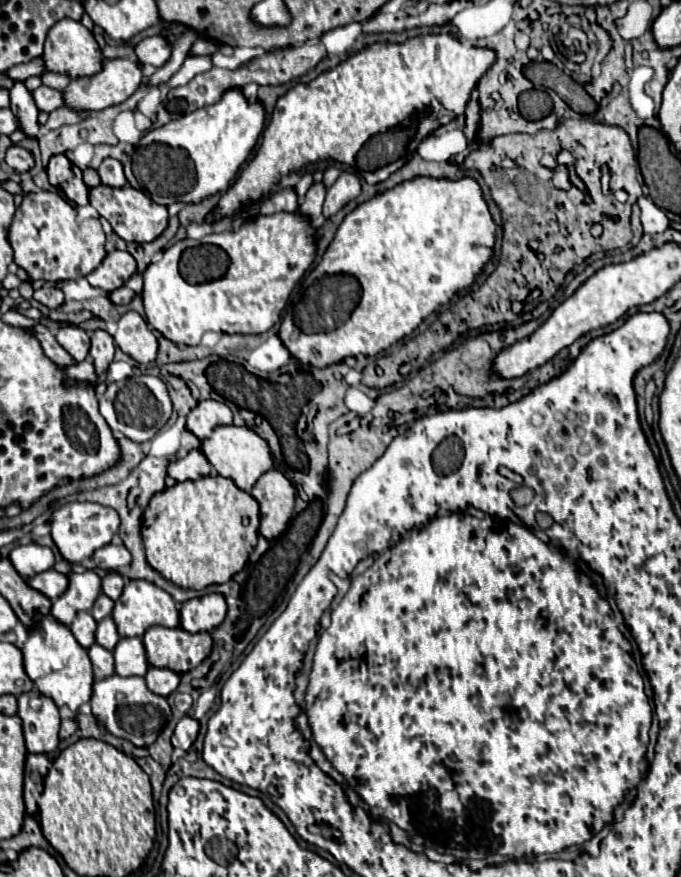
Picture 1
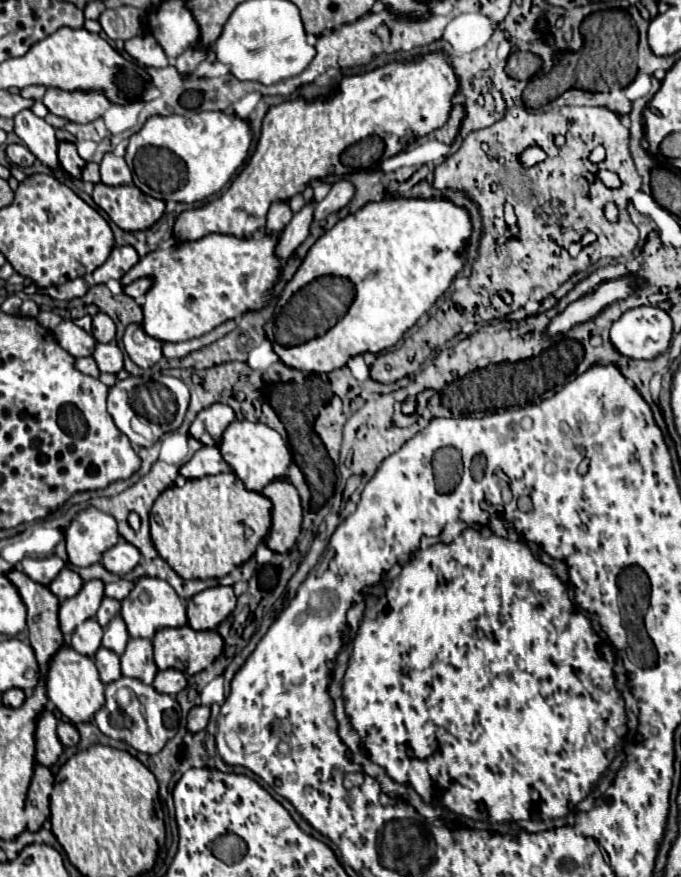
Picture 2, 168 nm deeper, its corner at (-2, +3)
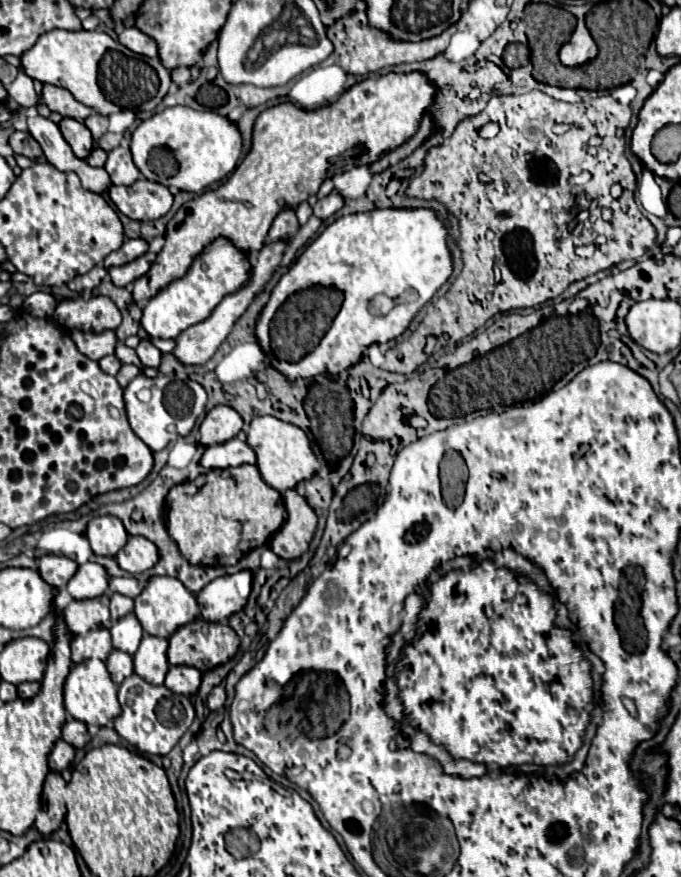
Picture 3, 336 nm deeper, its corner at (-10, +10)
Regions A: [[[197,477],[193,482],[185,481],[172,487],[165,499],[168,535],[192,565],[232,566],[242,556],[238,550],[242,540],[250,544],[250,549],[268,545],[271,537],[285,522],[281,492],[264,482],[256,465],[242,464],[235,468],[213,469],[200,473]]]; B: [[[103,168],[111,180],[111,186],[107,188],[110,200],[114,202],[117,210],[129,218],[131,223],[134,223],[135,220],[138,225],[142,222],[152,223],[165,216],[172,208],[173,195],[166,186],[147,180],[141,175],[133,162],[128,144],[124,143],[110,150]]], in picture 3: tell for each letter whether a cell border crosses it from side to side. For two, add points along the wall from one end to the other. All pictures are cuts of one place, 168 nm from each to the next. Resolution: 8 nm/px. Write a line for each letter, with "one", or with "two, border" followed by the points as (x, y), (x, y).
A: one
B: two, border (141, 176), (129, 185), (111, 184)

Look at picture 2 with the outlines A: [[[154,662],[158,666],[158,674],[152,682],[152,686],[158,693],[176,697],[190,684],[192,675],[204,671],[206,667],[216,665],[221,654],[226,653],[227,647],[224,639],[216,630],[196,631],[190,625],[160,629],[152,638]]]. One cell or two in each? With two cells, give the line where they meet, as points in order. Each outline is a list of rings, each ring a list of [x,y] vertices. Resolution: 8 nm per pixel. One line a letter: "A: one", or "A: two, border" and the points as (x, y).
A: two, border (159, 670), (175, 668), (181, 670), (189, 677)

